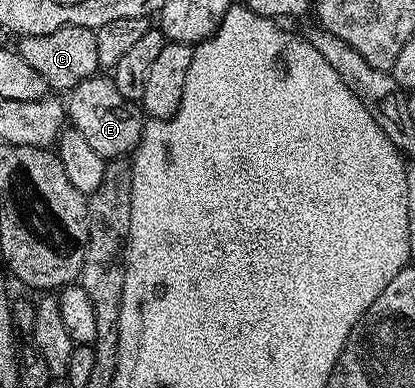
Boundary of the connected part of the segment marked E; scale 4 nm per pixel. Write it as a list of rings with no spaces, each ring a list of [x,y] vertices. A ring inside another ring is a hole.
[[[103,74],[91,75],[86,81],[73,87],[66,95],[66,119],[71,130],[82,133],[87,143],[105,161],[120,161],[131,156],[140,143],[146,122],[141,108],[133,100],[118,93],[118,85]]]

